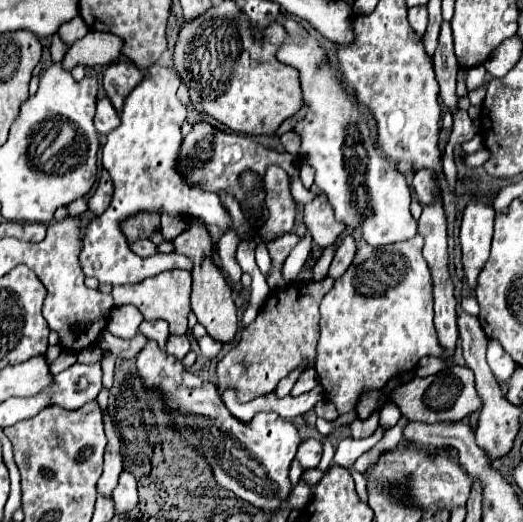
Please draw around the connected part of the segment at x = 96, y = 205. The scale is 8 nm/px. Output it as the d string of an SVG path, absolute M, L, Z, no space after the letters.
M102 168L98 186L96 186L94 194L92 194L90 200L88 200L88 208L90 208L94 214L102 214L102 212L110 206L110 202L112 202L112 194L114 194L112 178L110 178L110 174Z

